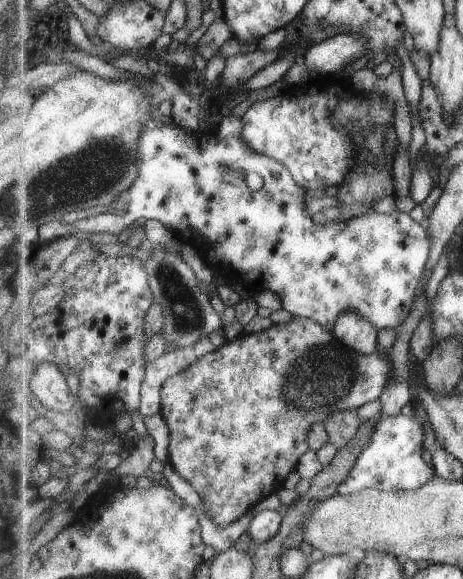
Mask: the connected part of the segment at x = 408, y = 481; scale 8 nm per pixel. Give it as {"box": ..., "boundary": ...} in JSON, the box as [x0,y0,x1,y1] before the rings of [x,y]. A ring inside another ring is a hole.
{"box":[339,416,434,495],"boundary":[[[383,416],[376,433],[369,440],[367,448],[360,456],[355,470],[339,487],[342,495],[352,495],[365,489],[380,491],[417,490],[425,486],[434,476],[433,466],[426,466],[422,458],[424,446],[424,424],[416,416]]]}

